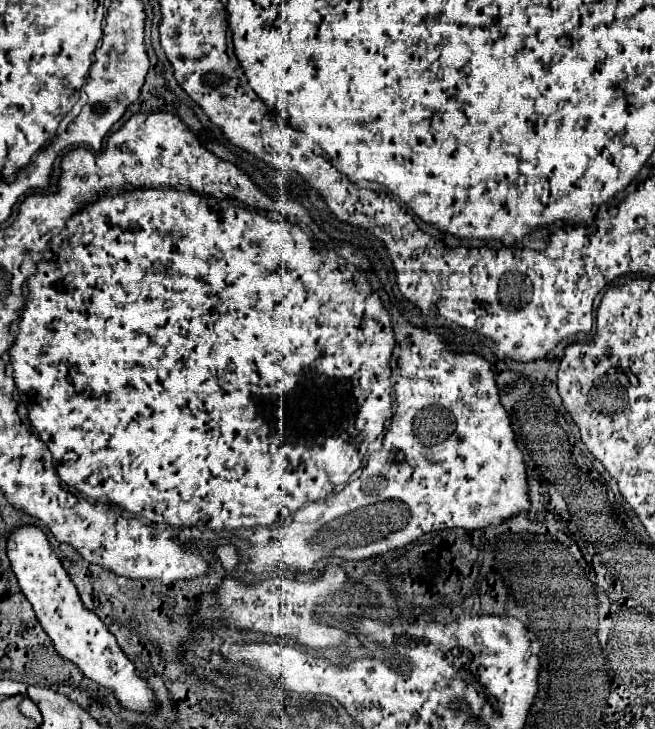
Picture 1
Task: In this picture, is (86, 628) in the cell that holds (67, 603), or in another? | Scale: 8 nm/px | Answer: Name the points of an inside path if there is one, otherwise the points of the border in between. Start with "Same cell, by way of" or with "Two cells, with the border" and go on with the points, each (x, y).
Same cell, by way of (78, 616)

